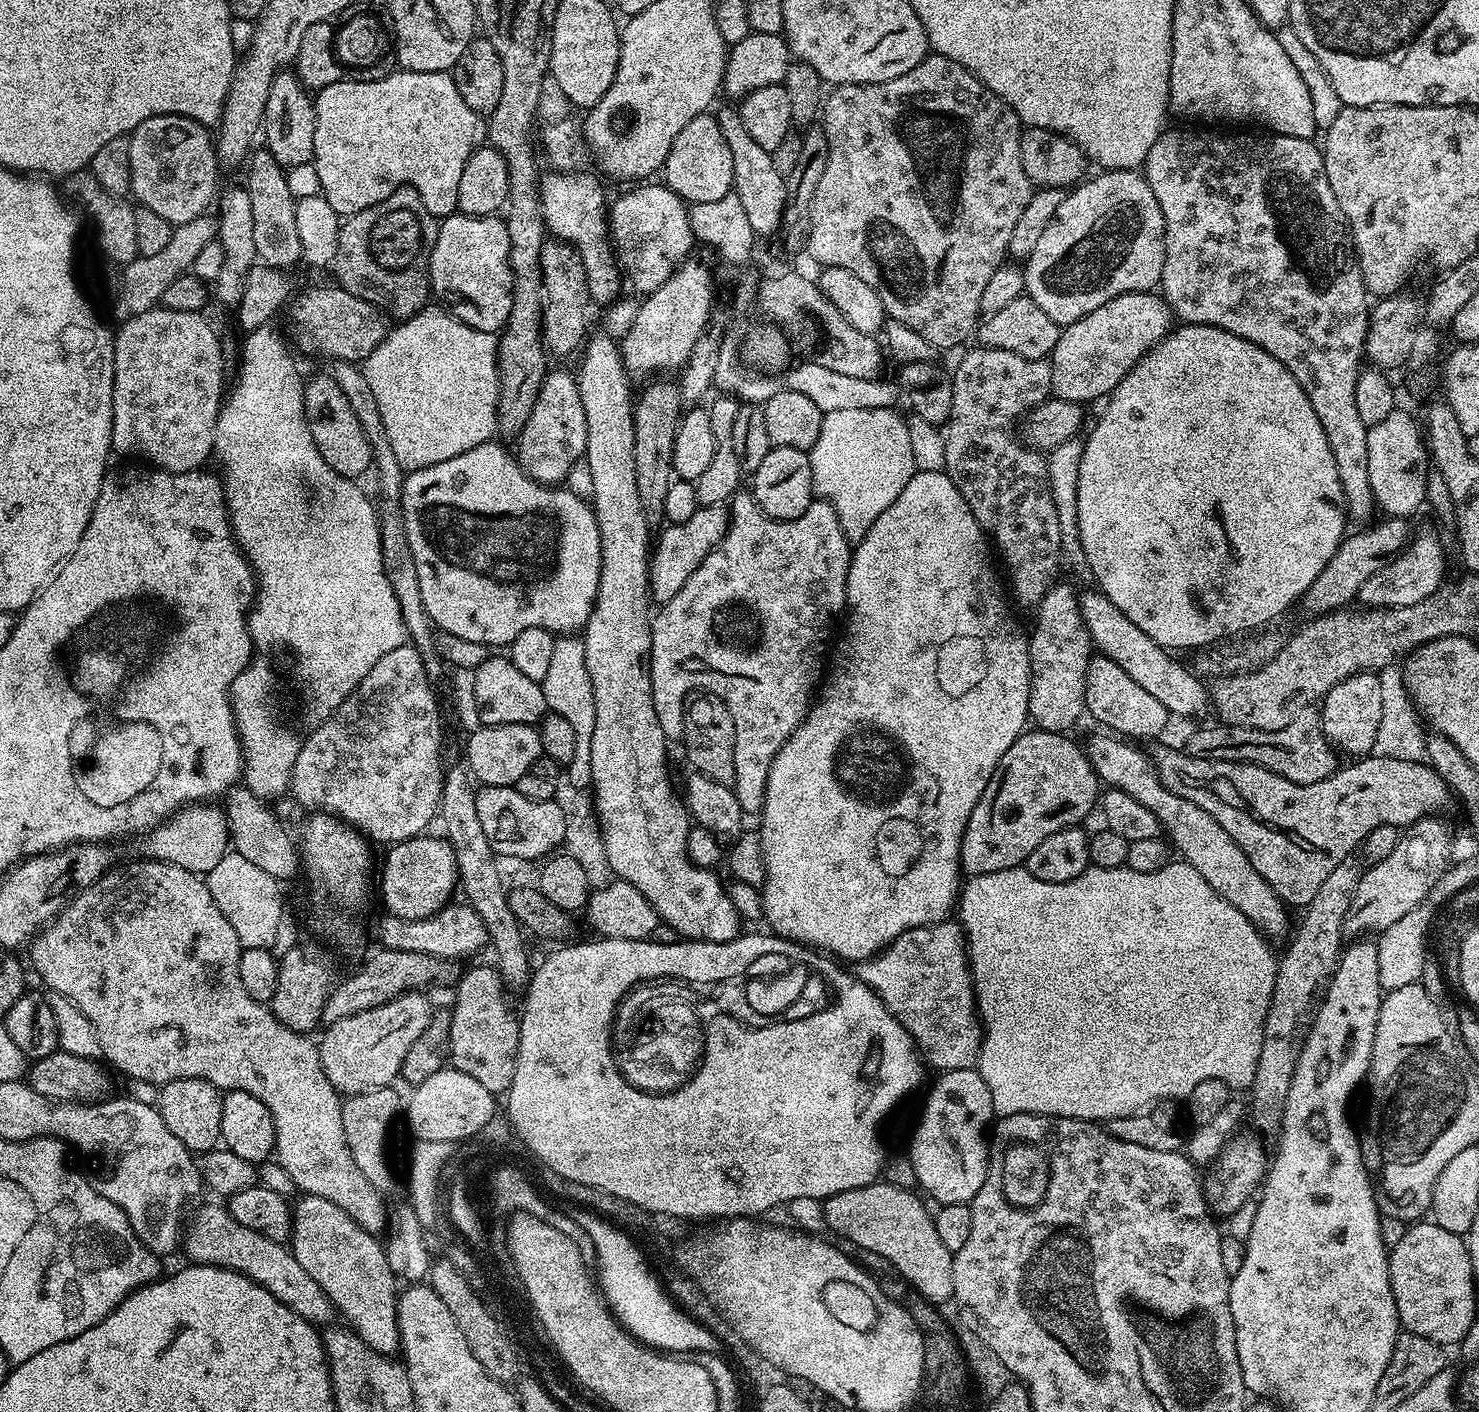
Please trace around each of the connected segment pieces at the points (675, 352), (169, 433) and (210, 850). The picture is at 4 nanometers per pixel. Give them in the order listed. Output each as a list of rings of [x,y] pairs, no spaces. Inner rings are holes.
[[[696,259],[685,260],[670,278],[666,278],[661,288],[643,297],[634,322],[623,333],[624,340],[619,341],[620,353],[633,377],[648,378],[653,374],[671,373],[668,372],[671,368],[682,369],[690,358],[695,342],[708,327],[714,315],[712,272]]]
[[[157,306],[138,314],[134,318],[123,321],[114,332],[114,382],[112,383],[112,452],[121,452],[132,460],[145,460],[145,465],[161,472],[194,472],[205,467],[204,464],[213,455],[212,447],[216,437],[216,419],[220,413],[220,405],[226,396],[224,384],[224,352],[220,349],[220,340],[216,332],[203,320],[199,312],[186,313],[184,310],[172,310]]]
[[[197,802],[181,808],[164,823],[156,825],[143,837],[143,840],[145,857],[182,866],[182,870],[207,874],[230,851],[228,817],[223,807],[215,803]]]

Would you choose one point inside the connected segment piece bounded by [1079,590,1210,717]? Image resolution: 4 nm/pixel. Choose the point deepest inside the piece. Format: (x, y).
(1178, 688)

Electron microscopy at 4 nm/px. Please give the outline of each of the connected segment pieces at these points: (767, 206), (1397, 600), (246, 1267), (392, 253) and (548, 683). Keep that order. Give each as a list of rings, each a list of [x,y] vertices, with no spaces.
[[[735,107],[724,108],[715,113],[718,130],[722,130],[722,138],[730,146],[730,158],[734,158],[734,178],[732,187],[742,207],[746,210],[747,219],[757,237],[776,236],[780,231],[780,219],[786,202],[786,177],[778,174],[774,166],[772,153],[762,150],[754,138],[750,138],[746,126],[742,126],[742,118]]]
[[[1424,532],[1411,539],[1408,547],[1399,556],[1388,561],[1382,570],[1366,578],[1358,600],[1368,608],[1405,608],[1414,606],[1434,594],[1445,583],[1444,571],[1448,568],[1448,556],[1444,553],[1444,544],[1432,532]]]
[[[208,1204],[196,1217],[191,1217],[182,1237],[182,1252],[189,1256],[192,1264],[212,1264],[215,1268],[229,1268],[241,1272],[258,1286],[262,1286],[278,1302],[290,1306],[310,1323],[317,1326],[328,1326],[333,1323],[334,1307],[332,1299],[298,1266],[298,1258],[294,1258],[291,1247],[287,1243],[271,1240],[258,1230],[250,1230],[242,1226],[242,1222],[234,1222],[227,1207]]]
[[[407,186],[400,188],[390,194],[390,198],[347,217],[341,223],[334,265],[335,283],[350,294],[370,302],[389,317],[396,316],[397,321],[409,320],[414,313],[425,308],[430,300],[426,253],[429,251],[433,232],[434,218],[426,210],[426,206],[422,206],[420,195]]]
[[[570,636],[557,639],[546,678],[540,682],[540,685],[549,711],[564,718],[573,727],[577,747],[574,749],[574,757],[566,765],[566,780],[568,776],[568,784],[572,788],[591,789],[591,741],[594,736],[597,711],[594,705],[592,679],[586,667],[585,646],[581,639]]]

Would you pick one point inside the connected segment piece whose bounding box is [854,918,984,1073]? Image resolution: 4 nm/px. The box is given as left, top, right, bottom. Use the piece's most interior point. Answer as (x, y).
(923, 978)

